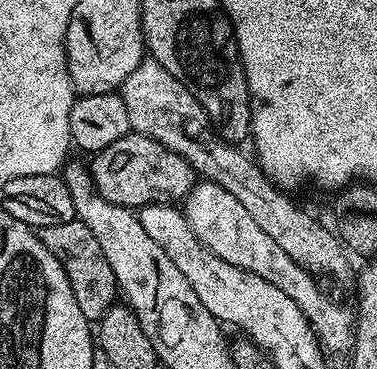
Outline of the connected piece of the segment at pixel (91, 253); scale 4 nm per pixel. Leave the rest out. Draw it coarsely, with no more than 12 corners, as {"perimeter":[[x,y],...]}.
{"perimeter":[[76,220],[39,230],[79,312],[100,323],[117,281],[99,240]]}

